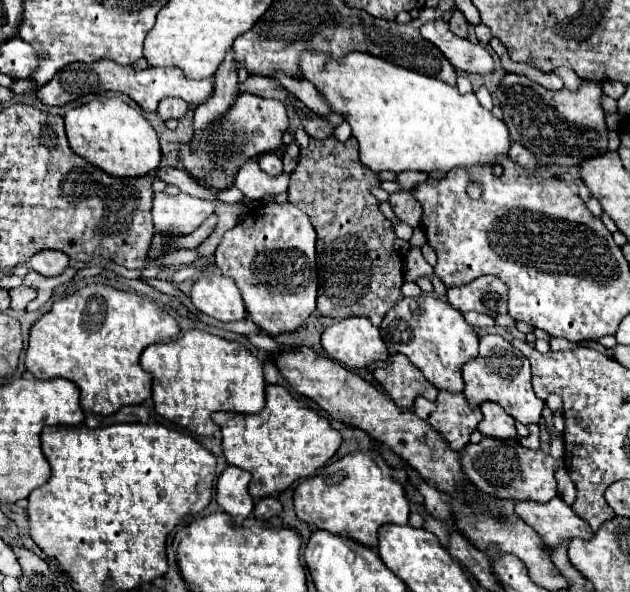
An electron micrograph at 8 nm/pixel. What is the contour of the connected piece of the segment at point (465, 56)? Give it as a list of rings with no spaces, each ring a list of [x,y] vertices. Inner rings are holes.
[[[431,20],[421,26],[421,36],[433,42],[443,56],[453,64],[455,70],[463,72],[475,72],[475,74],[487,74],[495,68],[491,54],[485,46],[473,44],[467,38],[459,38],[449,30],[449,24],[439,20]]]

